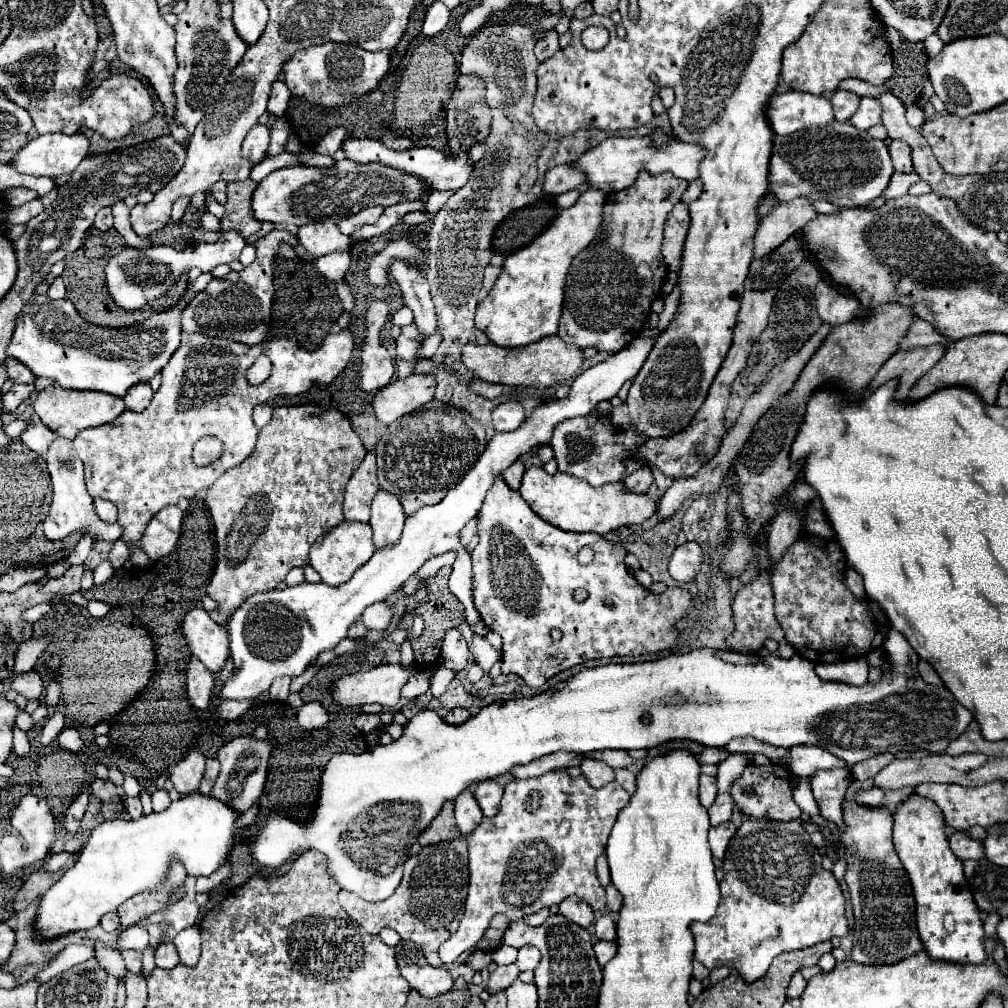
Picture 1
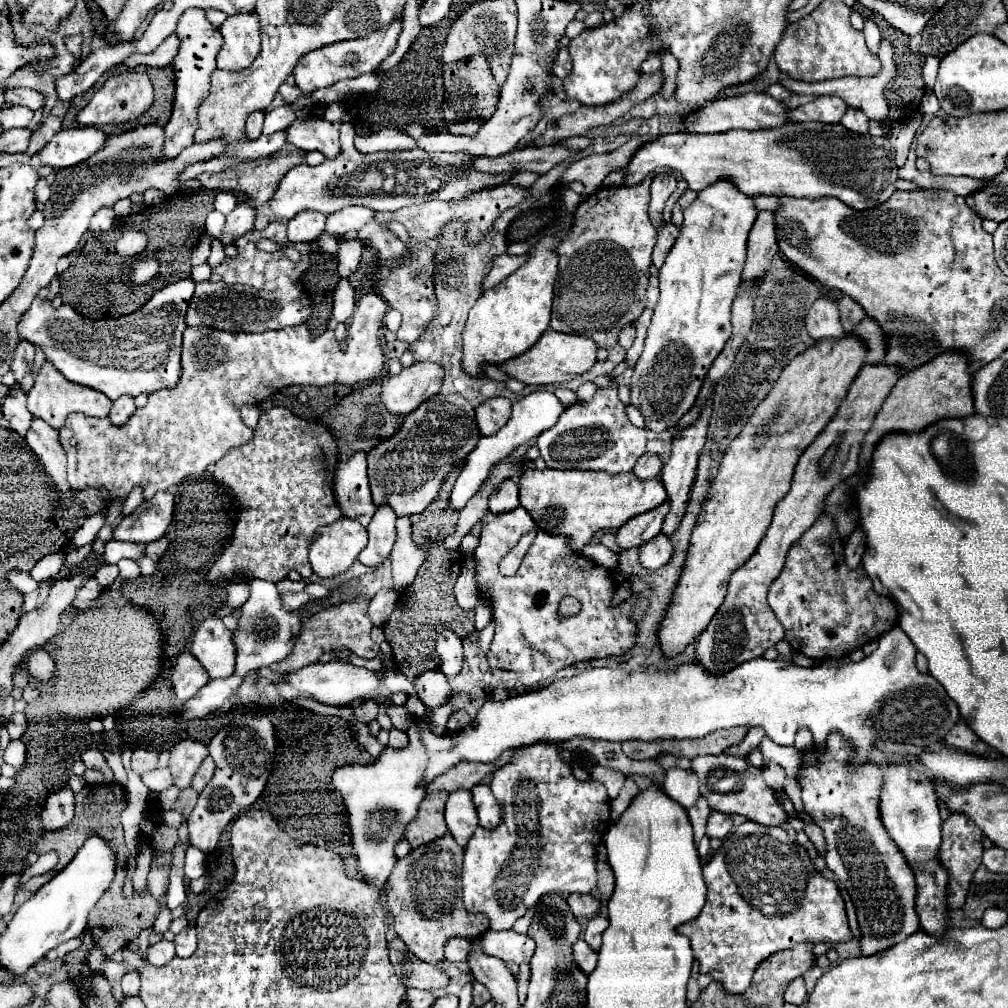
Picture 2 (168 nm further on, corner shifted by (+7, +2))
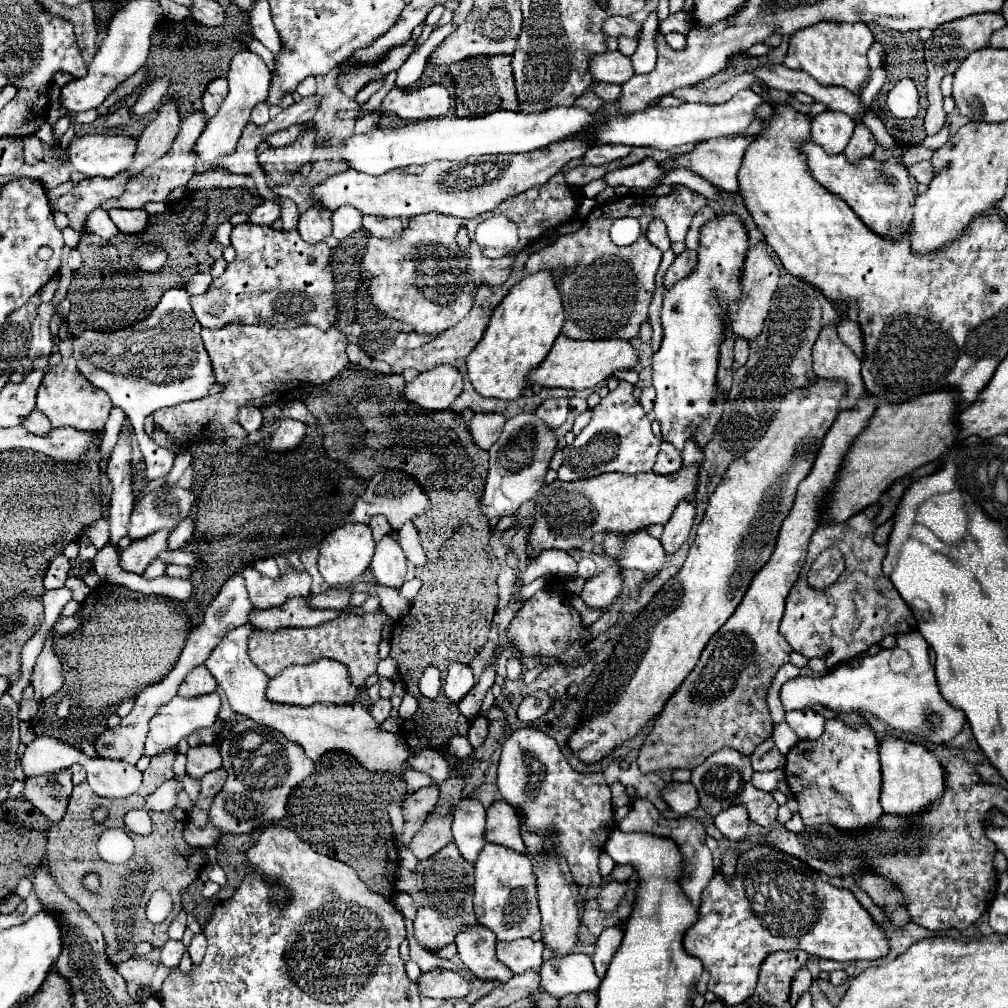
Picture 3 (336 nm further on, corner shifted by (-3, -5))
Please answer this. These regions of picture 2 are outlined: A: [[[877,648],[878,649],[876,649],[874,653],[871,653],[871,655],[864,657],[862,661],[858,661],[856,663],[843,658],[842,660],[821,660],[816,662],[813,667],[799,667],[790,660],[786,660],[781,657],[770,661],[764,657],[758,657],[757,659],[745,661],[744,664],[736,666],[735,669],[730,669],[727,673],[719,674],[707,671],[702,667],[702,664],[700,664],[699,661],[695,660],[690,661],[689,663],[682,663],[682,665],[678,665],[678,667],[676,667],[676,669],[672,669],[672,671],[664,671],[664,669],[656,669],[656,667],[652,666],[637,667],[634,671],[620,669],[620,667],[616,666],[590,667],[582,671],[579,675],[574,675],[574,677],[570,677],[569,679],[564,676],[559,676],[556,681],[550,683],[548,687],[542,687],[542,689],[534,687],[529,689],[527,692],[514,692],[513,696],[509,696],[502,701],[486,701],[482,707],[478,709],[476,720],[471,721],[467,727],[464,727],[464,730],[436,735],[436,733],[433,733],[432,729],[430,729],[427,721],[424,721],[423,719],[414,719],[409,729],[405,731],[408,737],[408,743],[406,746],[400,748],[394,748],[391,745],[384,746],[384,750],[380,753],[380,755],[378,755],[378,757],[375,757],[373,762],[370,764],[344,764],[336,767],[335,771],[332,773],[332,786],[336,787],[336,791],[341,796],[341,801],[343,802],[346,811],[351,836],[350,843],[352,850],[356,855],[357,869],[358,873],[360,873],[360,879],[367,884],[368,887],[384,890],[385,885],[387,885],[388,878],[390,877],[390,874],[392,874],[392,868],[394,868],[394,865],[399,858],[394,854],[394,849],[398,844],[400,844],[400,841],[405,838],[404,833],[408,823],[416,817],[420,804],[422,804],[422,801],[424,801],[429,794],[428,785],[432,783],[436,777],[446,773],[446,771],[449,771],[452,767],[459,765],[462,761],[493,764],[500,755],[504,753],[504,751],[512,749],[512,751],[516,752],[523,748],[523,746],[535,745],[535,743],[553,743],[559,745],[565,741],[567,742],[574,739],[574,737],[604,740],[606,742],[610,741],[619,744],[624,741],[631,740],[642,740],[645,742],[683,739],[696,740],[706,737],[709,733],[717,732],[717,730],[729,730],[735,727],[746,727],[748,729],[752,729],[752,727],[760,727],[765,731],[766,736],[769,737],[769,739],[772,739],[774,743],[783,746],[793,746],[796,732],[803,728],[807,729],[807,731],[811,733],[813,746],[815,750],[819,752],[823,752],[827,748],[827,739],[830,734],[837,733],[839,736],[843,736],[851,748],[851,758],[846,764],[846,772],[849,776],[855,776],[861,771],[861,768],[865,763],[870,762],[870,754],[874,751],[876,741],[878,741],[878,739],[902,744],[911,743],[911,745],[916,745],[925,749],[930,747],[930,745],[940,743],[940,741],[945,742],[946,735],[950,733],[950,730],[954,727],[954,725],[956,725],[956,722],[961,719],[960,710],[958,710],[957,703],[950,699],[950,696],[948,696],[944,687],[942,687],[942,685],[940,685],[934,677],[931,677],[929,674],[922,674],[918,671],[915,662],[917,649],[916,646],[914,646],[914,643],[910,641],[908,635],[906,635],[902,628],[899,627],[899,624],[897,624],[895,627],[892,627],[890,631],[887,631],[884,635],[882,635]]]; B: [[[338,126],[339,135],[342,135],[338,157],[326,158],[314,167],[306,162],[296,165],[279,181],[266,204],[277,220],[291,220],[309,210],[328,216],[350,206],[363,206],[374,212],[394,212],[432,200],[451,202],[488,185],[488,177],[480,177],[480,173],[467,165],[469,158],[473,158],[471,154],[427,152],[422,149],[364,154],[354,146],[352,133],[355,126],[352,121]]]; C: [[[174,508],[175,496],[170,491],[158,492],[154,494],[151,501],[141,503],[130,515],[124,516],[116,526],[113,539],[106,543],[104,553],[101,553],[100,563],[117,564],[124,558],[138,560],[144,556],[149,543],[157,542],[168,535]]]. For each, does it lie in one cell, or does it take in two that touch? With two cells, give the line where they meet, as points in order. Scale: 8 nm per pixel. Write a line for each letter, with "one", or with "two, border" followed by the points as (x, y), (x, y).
A: one
B: one
C: two, border (113, 539), (116, 538), (120, 541), (144, 543), (147, 545)

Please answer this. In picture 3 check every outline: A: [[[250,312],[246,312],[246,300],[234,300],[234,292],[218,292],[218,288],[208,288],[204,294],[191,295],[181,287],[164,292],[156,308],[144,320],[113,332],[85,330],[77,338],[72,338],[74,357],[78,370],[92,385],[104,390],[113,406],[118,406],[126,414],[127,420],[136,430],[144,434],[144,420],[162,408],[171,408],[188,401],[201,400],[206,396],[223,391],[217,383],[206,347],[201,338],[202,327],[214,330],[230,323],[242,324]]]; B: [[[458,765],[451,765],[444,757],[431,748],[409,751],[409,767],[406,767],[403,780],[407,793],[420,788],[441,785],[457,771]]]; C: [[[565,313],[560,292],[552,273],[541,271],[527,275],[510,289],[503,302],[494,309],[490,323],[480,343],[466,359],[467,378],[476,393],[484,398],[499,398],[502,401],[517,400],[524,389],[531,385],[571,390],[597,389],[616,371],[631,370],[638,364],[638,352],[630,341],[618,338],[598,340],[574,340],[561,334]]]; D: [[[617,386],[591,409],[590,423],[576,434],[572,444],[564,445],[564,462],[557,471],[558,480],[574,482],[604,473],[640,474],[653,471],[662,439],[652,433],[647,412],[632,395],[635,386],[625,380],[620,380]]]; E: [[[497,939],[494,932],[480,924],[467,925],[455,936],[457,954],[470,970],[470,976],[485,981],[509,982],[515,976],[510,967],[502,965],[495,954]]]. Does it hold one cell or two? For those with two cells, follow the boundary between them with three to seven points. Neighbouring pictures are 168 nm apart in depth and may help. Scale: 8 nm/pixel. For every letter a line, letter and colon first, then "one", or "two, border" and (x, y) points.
A: two, border (191, 295), (189, 306), (195, 318), (202, 326)
B: two, border (409, 767), (425, 773), (435, 784)
C: two, border (560, 332), (545, 357), (528, 374), (527, 381), (530, 385)
D: one
E: one

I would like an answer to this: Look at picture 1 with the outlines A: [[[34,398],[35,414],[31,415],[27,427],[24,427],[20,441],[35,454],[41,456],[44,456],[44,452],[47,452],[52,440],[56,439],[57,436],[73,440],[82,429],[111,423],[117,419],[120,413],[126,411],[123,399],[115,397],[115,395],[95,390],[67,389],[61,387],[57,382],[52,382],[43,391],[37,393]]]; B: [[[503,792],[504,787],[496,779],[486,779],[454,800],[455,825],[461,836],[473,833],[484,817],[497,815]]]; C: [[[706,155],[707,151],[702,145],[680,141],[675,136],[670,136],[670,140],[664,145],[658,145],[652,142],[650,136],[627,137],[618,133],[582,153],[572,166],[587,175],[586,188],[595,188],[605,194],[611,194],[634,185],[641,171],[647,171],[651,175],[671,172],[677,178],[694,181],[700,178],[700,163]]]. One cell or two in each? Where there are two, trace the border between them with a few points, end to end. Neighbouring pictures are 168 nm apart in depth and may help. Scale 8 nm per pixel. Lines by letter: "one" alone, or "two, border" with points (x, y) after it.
A: two, border (35, 413), (47, 427), (58, 435)
B: two, border (472, 788), (474, 798), (484, 816)
C: one

